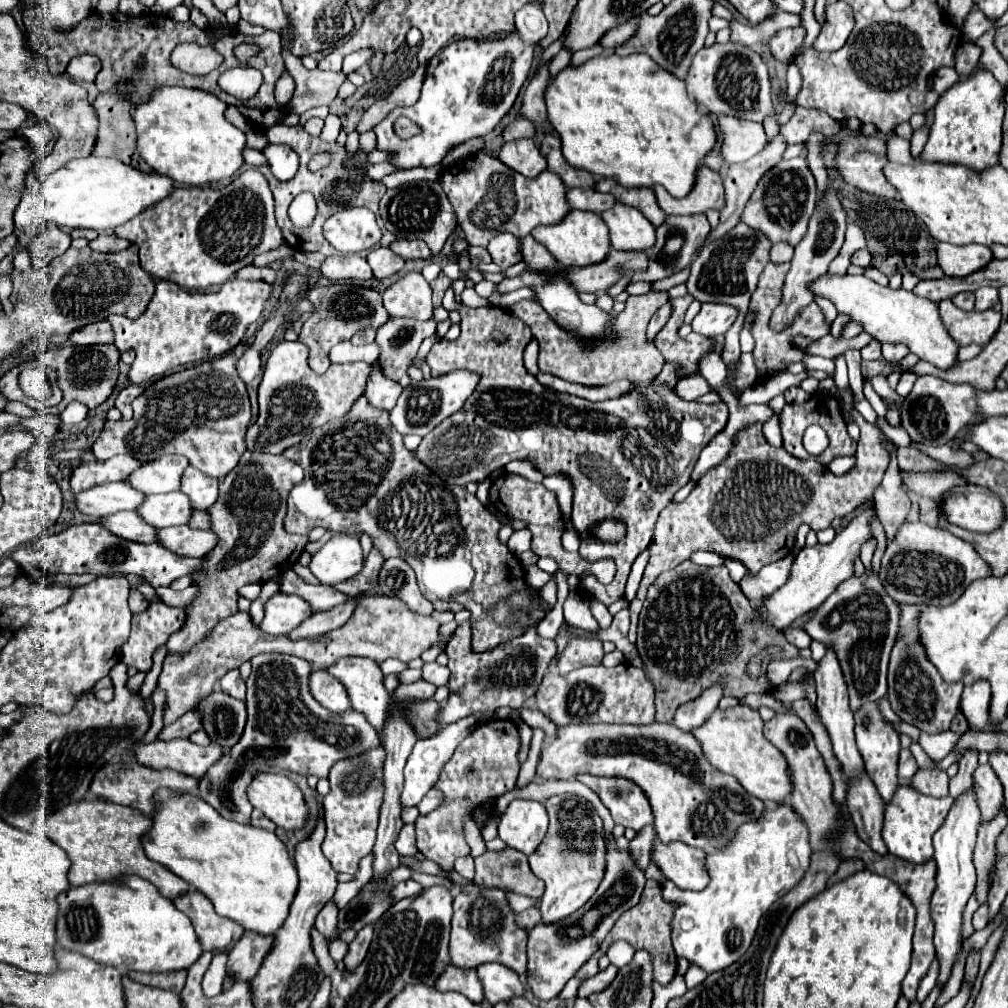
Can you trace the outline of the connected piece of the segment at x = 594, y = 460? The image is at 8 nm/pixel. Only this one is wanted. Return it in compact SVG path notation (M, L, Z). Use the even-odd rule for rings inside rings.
M452 289L444 295L444 307L458 309L462 315L462 333L454 341L440 339L430 355L428 365L432 377L448 373L448 369L466 369L480 373L482 381L476 387L474 395L466 401L466 405L454 413L452 417L444 419L432 433L428 433L422 443L414 449L414 455L438 475L442 481L454 483L464 487L468 481L484 481L494 469L504 467L508 461L514 459L528 459L532 461L544 475L552 473L568 473L574 481L574 507L572 507L572 523L580 533L582 545L578 553L584 559L604 559L612 557L618 561L618 573L610 585L602 585L591 573L580 577L578 591L588 599L598 599L602 603L614 603L624 595L624 585L630 573L634 559L650 545L656 519L660 511L672 501L674 493L690 481L690 473L698 461L700 451L716 437L728 423L728 407L724 403L702 405L696 401L682 401L676 397L674 389L668 387L654 387L652 383L636 385L636 389L620 399L590 403L586 399L564 395L542 387L534 375L530 375L524 367L522 353L528 341L532 339L530 327L520 321L510 309L500 307L466 307L456 305ZM500 331L506 333L506 341L494 341L492 333ZM618 519L626 525L626 535L616 543L600 541L592 535L592 527L600 521Z

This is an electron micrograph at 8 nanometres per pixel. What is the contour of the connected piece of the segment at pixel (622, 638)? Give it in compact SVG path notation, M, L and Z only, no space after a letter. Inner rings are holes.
M622 609L618 615L614 615L614 621L608 629L598 629L596 633L578 629L578 627L570 627L570 635L572 637L586 637L586 639L600 639L600 641L612 641L616 645L616 649L620 649L634 667L642 667L642 661L636 653L636 647L630 645L628 641L628 627L630 627L630 613L628 609Z

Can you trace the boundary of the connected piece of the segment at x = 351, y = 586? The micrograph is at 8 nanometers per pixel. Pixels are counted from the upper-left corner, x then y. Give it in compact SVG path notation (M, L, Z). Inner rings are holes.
M372 547L370 555L366 557L364 569L354 579L348 579L348 581L336 585L336 589L348 597L356 597L356 595L376 589L378 587L378 573L380 573L380 567L384 565L384 561L386 559L382 557L382 553L376 551L376 547Z

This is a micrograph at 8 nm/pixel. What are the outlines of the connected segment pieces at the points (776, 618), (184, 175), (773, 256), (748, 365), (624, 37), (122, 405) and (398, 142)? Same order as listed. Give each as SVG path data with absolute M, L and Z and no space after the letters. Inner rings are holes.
M874 505L864 509L860 515L856 515L840 533L836 533L834 541L828 545L814 545L814 547L804 547L798 555L796 561L792 565L790 571L790 579L784 587L780 587L778 591L774 591L758 609L758 615L772 627L776 629L784 629L788 627L794 619L798 619L800 615L806 615L808 611L816 609L818 605L822 605L840 583L844 583L846 579L850 579L854 575L854 561L860 557L860 547L872 539L872 517L876 517L876 509Z
M188 87L156 89L150 101L132 109L142 159L154 171L188 187L230 179L244 165L242 149L246 147L246 135L224 117L226 107L224 101L208 91Z
M776 243L770 251L770 261L772 263L786 263L792 259L794 247L788 247L788 243Z
M742 353L740 359L736 361L734 365L734 385L738 389L746 389L746 387L752 387L758 379L756 379L756 367L754 367L754 359L750 353Z
M632 17L628 23L622 23L620 27L612 27L612 31L604 33L600 39L602 49L614 51L616 47L624 45L624 41L628 41L628 39L632 39L632 35L636 35L636 27L638 27L638 17Z
M130 385L130 387L124 387L120 393L118 393L118 397L116 397L116 409L124 415L122 419L132 419L132 399L136 399L140 393L142 393L144 389L142 387L138 387L138 385Z
M526 3L516 13L516 31L504 39L488 41L461 38L452 41L436 53L438 65L428 63L422 95L416 105L394 109L374 131L378 135L378 149L394 151L394 165L402 169L432 167L438 165L448 149L490 133L498 121L510 111L520 87L524 85L532 67L532 51L546 35L548 23L542 11L534 11L532 3ZM408 117L420 127L420 133L410 139L400 139L394 133L394 121Z

